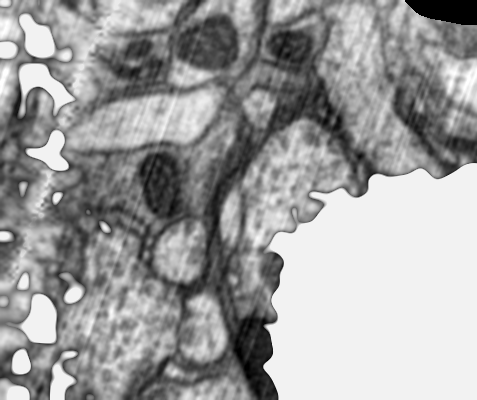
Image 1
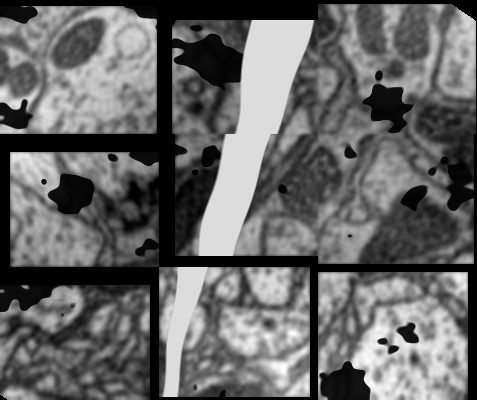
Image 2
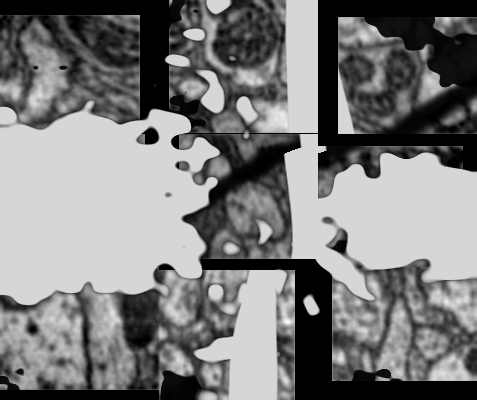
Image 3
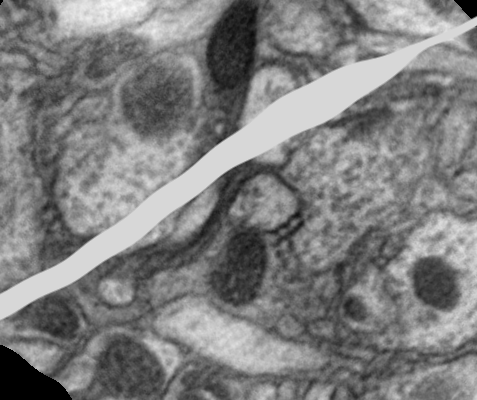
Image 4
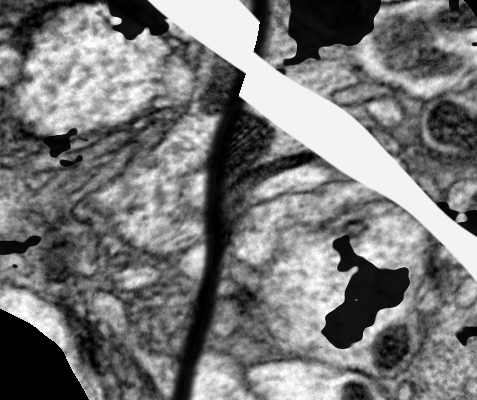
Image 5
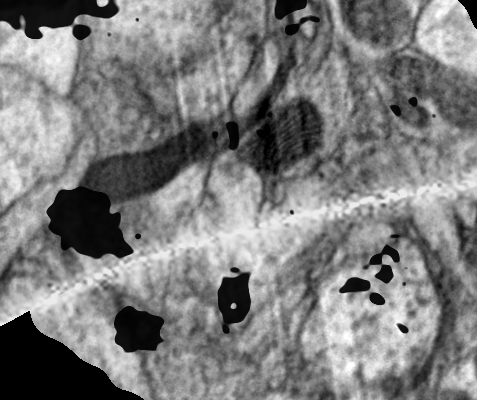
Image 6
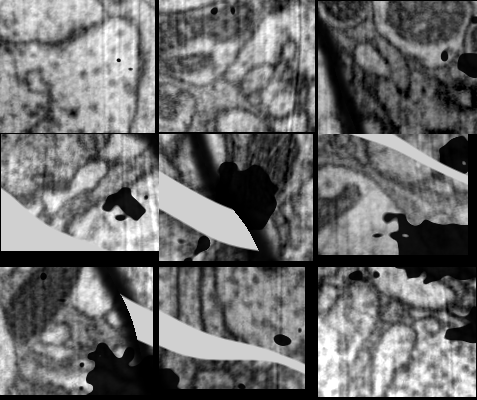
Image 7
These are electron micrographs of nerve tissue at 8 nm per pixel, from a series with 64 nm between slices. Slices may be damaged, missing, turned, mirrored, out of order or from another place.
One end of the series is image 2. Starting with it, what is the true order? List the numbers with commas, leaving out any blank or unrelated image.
2, 5, 6, 7, 3, 4, 1

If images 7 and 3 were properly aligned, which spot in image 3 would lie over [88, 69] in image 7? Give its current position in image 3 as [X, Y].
[42, 320]

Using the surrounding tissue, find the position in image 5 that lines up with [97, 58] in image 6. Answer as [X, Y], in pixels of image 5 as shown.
[290, 340]

